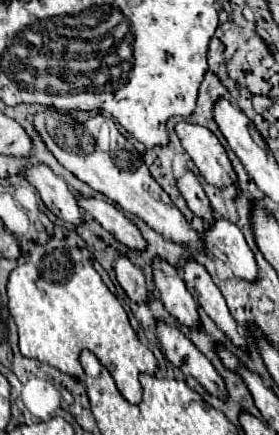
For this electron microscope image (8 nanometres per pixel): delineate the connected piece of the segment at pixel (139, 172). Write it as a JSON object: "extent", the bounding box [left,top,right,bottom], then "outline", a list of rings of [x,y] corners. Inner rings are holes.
{"extent":[32,111,202,249],"outline":[[[40,111],[34,115],[32,125],[48,151],[58,159],[62,167],[72,171],[80,181],[88,183],[92,189],[106,195],[110,201],[118,203],[124,211],[144,219],[154,231],[162,233],[166,239],[186,243],[190,249],[202,249],[200,235],[188,227],[184,215],[176,209],[170,197],[162,191],[156,179],[150,175],[146,163],[140,159],[138,149],[116,129],[114,121],[106,119],[102,113],[92,115],[88,121],[78,123],[68,113],[60,111]],[[110,125],[110,143],[102,141],[106,127]]]}

